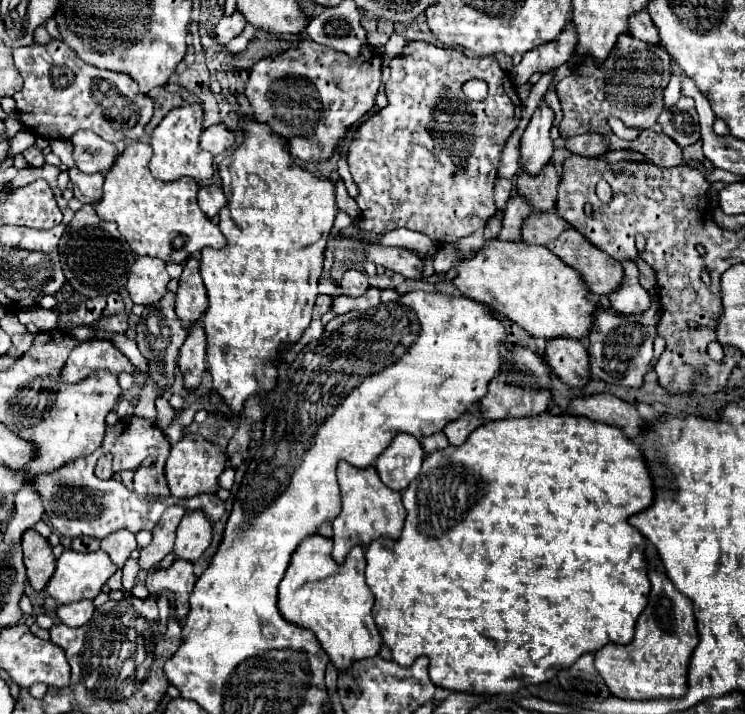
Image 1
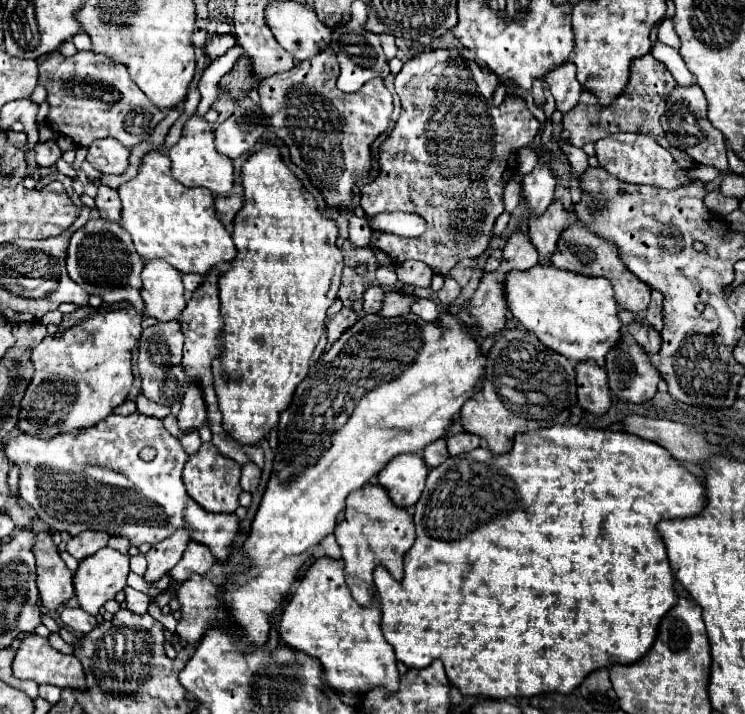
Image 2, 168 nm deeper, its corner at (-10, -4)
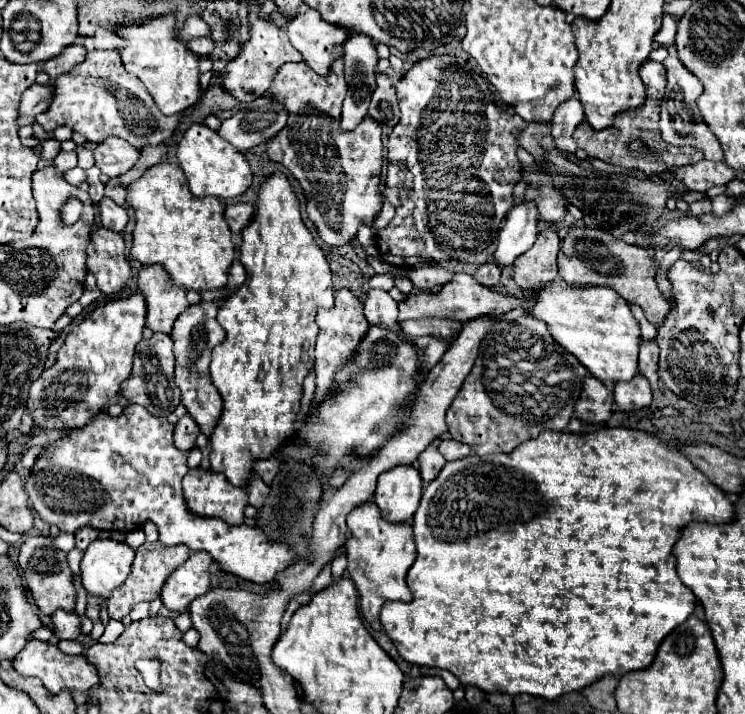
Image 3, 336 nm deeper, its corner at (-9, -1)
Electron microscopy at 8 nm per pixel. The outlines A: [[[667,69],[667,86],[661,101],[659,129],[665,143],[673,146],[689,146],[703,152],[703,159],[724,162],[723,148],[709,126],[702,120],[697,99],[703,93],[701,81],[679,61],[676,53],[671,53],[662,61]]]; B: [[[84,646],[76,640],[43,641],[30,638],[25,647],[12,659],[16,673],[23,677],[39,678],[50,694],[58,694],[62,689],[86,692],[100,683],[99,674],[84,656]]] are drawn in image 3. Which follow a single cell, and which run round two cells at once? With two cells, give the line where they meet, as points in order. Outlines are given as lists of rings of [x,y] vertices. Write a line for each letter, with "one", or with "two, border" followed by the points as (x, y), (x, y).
A: one
B: two, border (55, 641), (55, 645), (66, 654), (83, 654)

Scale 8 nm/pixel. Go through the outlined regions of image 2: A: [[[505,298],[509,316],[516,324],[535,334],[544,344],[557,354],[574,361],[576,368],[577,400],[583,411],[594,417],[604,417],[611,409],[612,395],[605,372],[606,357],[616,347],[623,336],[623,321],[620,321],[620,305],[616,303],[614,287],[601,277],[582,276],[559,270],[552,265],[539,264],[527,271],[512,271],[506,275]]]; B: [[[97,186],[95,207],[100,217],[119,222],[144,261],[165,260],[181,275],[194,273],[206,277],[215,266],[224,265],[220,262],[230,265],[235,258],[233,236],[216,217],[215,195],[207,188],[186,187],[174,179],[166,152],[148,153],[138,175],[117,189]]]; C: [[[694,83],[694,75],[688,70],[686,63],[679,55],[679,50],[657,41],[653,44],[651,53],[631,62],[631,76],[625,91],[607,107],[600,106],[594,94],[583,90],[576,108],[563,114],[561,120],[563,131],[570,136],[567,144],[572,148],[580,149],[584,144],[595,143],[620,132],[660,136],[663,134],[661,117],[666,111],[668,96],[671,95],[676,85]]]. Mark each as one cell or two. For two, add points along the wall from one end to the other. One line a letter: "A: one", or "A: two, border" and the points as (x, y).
A: two, border (575, 363), (590, 360), (604, 368)
B: two, border (117, 189), (120, 201), (119, 221)
C: two, border (651, 52), (671, 73), (677, 84)

